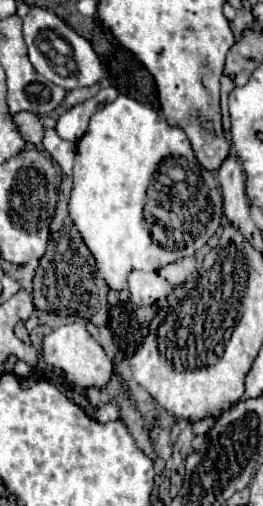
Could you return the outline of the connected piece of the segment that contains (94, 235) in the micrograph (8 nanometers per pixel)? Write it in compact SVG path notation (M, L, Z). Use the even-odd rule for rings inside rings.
M119 95L115 101L97 109L91 117L87 133L77 141L77 155L73 167L73 191L69 199L69 213L71 219L81 233L85 245L93 253L99 271L103 273L107 285L111 289L125 289L127 287L127 273L131 269L141 271L157 271L167 263L177 261L177 251L165 251L161 245L151 241L151 233L145 229L143 221L143 205L145 205L145 191L157 171L157 165L167 155L181 155L191 163L197 163L189 139L177 127L171 127L155 109L141 105L139 101Z

